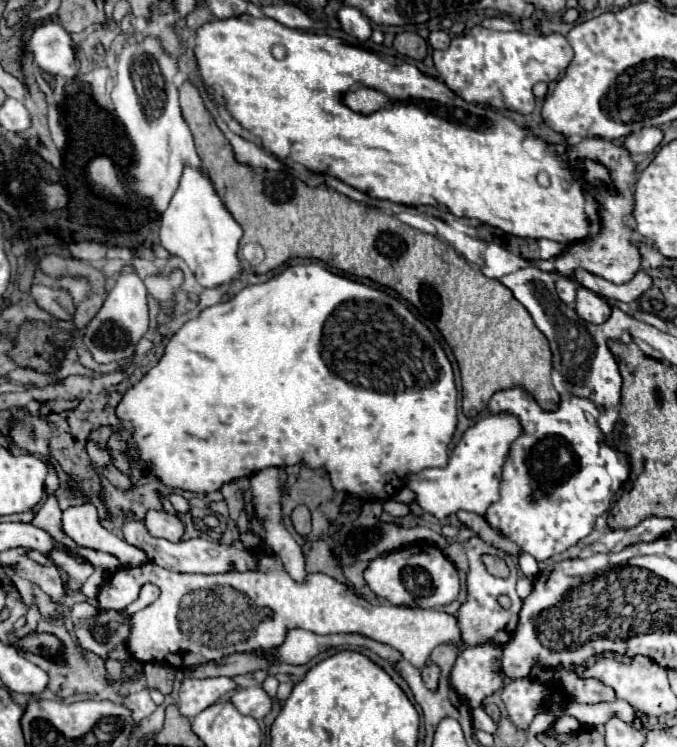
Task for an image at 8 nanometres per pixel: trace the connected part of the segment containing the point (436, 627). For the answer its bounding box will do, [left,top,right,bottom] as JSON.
[98,553,502,709]

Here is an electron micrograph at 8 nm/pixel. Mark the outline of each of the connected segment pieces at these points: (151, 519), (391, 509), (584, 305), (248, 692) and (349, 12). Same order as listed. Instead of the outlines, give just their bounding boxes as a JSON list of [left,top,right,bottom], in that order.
[[144,511,184,541],[384,501,410,517],[576,287,612,323],[232,687,272,719],[338,7,372,41]]

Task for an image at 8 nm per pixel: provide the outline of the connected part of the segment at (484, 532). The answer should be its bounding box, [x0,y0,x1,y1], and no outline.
[456,511,522,557]

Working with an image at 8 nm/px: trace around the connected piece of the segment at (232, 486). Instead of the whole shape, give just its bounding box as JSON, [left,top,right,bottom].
[220,479,250,521]

